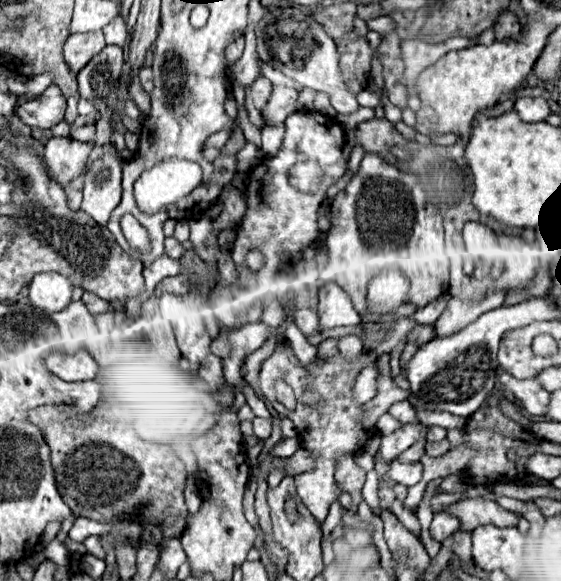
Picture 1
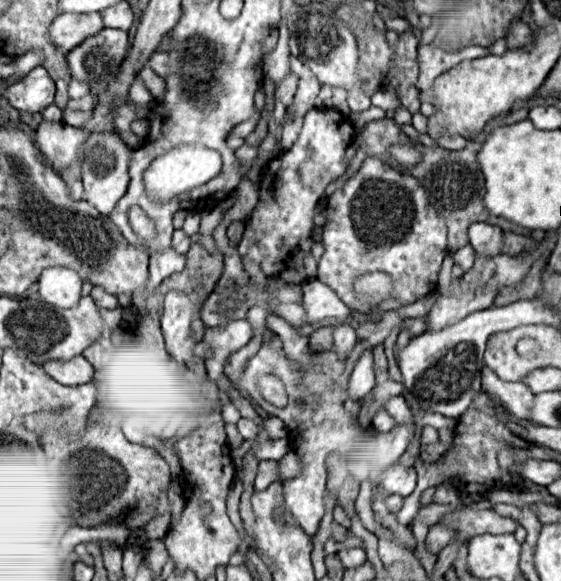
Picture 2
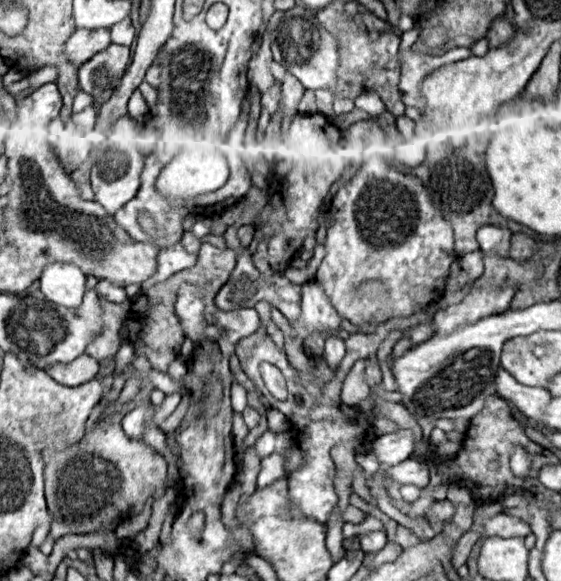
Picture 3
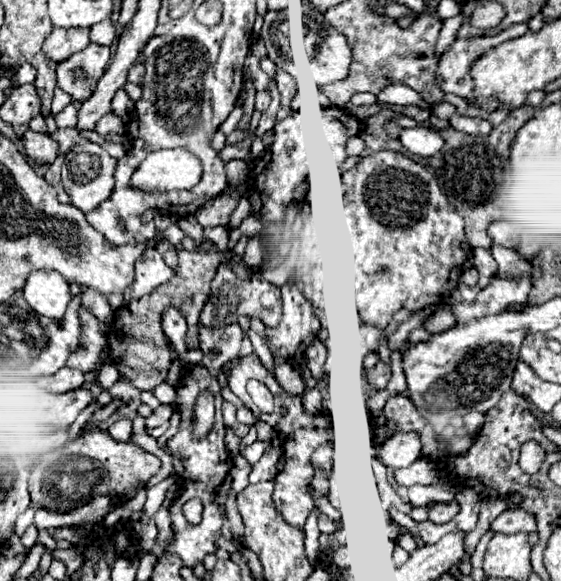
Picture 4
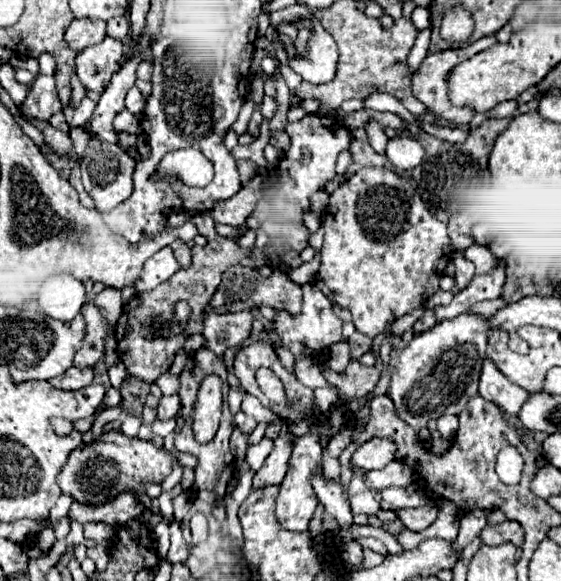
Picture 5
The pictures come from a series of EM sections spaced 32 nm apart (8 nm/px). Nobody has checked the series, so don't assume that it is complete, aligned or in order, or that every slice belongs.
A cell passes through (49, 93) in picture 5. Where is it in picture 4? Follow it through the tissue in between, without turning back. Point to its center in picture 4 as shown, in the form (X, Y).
(22, 105)

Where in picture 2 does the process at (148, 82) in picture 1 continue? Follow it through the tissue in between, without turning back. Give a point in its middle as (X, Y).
(161, 61)

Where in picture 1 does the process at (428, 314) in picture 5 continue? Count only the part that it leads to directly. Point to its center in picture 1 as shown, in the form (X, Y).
(420, 335)

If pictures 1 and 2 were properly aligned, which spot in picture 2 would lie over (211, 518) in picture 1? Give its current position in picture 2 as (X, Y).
(194, 519)

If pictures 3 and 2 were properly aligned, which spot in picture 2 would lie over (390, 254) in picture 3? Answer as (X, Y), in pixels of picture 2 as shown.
(388, 250)

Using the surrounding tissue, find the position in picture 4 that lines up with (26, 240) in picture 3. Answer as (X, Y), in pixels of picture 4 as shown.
(6, 246)

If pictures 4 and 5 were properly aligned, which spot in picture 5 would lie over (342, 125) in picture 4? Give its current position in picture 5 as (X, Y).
(334, 134)

